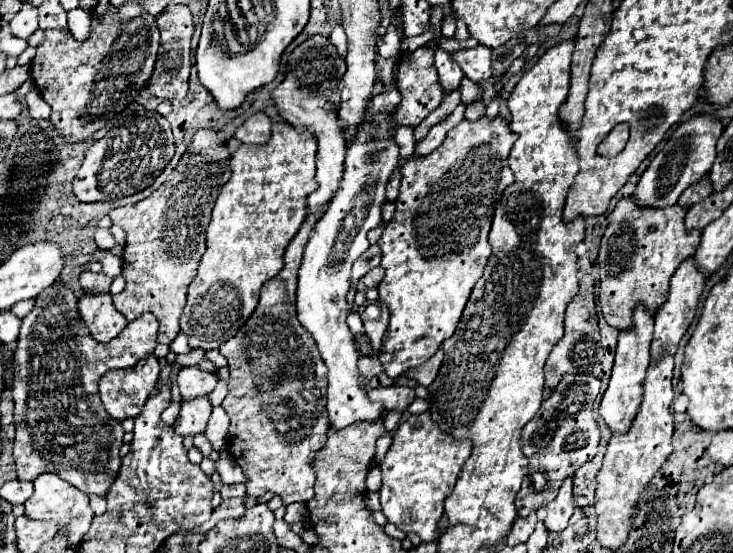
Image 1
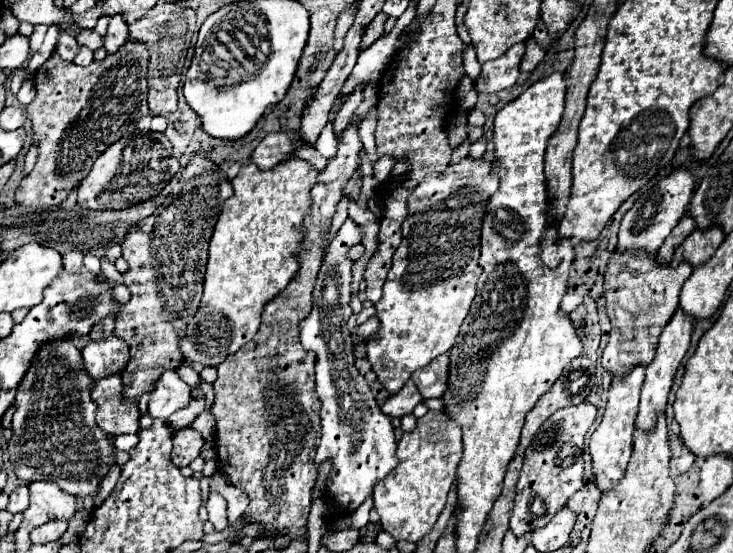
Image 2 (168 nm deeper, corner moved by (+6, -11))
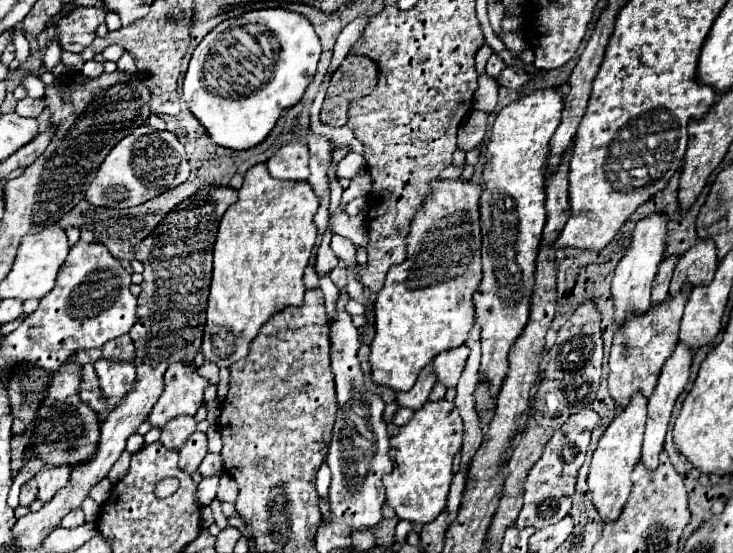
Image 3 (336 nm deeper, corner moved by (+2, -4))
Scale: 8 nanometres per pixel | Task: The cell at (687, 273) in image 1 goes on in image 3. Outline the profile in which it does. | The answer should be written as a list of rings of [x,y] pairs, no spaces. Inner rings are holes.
[[[677,341],[671,357],[665,361],[661,373],[659,373],[659,379],[657,379],[657,385],[649,397],[649,409],[647,409],[647,425],[645,425],[645,439],[643,439],[643,453],[641,453],[641,461],[647,465],[647,467],[655,467],[659,463],[659,451],[663,449],[663,439],[665,439],[665,433],[667,433],[667,427],[669,427],[669,419],[671,419],[671,409],[675,405],[675,399],[681,395],[681,391],[685,389],[687,381],[689,381],[689,367],[691,367],[691,357],[693,357],[693,351],[683,343],[683,341]]]

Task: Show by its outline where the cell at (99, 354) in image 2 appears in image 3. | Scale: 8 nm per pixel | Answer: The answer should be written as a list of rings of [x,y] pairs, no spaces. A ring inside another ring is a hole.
[[[99,357],[93,363],[97,375],[99,375],[99,385],[109,397],[111,409],[125,397],[127,391],[131,391],[131,385],[135,381],[135,365],[133,361],[117,361],[117,359],[105,359]]]

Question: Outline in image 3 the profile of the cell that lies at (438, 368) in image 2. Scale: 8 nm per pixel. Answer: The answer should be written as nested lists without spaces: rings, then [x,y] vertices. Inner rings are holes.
[[[465,345],[439,353],[439,357],[435,357],[435,361],[431,363],[433,373],[437,375],[437,383],[445,387],[455,387],[465,369],[467,355],[469,355],[469,349]]]

